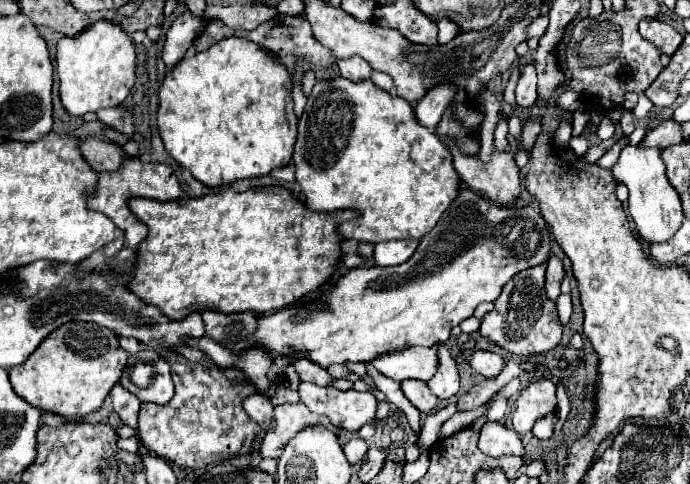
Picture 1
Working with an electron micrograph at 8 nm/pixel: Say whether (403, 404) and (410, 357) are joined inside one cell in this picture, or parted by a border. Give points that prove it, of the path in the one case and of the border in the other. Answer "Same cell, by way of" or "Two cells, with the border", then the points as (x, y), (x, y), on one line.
Two cells, with the border (372, 363), (381, 374), (401, 383)

